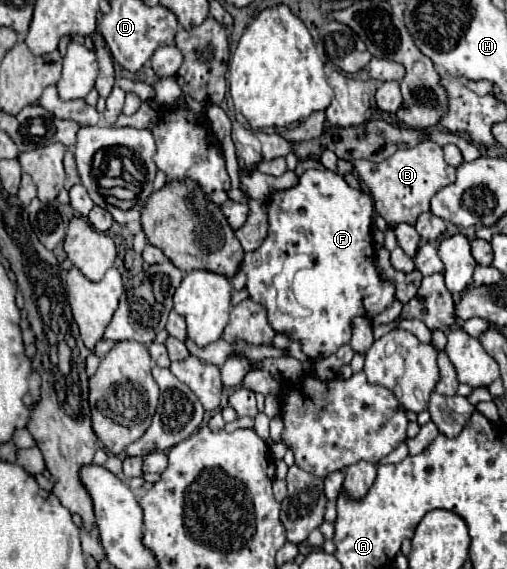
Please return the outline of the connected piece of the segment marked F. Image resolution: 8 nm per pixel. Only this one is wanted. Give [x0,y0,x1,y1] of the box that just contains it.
[242,161,396,359]

